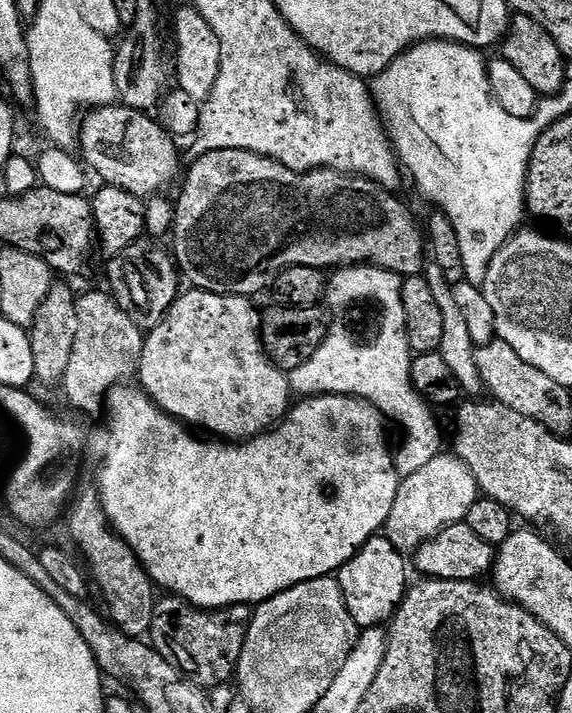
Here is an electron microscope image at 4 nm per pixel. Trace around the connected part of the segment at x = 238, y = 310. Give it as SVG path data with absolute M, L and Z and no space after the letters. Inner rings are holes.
M188 290L177 296L168 313L162 318L162 322L158 322L158 326L154 326L144 337L144 349L142 350L142 358L138 369L138 377L140 376L139 387L163 412L173 416L181 424L191 426L196 430L205 428L208 431L205 433L211 434L224 442L250 440L253 436L259 436L260 433L269 431L273 426L279 425L283 421L284 417L288 415L290 407L290 399L288 400L288 396L290 397L289 377L277 364L273 364L264 355L264 347L260 341L261 313L258 308L256 312L256 308L252 303L253 301L247 296L227 296L226 294Z

